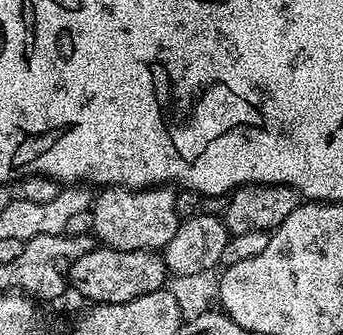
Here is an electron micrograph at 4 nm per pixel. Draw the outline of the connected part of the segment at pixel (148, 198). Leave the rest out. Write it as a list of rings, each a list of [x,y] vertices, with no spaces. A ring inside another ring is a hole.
[[[122,185],[105,187],[93,198],[91,212],[93,215],[92,236],[104,248],[119,251],[154,251],[164,250],[167,243],[171,243],[175,231],[182,223],[182,217],[175,211],[177,193],[169,187],[150,187],[148,189],[125,189]]]

